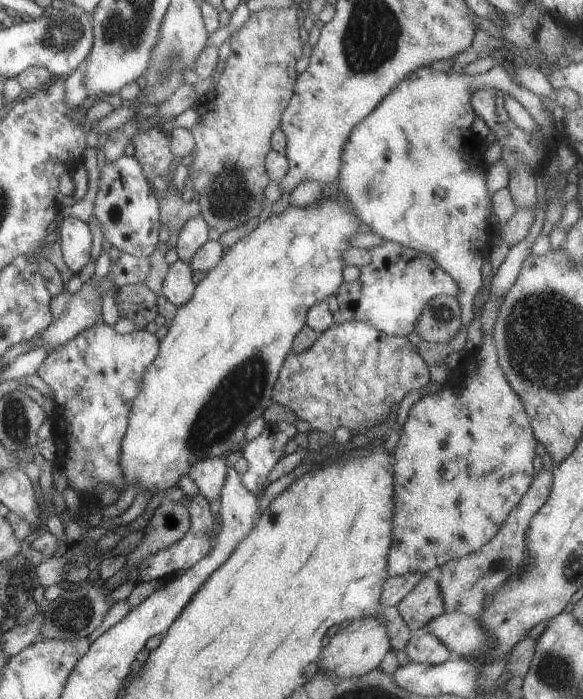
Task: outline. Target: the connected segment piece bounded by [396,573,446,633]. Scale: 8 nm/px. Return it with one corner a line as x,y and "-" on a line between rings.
429,573
402,598
396,606
412,633
419,633
426,624
446,612
442,590
436,573

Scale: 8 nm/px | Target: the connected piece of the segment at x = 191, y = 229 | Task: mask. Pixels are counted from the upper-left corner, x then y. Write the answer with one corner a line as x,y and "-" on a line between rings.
201,214
190,218
180,231
176,252
180,261
190,262
194,254
208,241
209,227

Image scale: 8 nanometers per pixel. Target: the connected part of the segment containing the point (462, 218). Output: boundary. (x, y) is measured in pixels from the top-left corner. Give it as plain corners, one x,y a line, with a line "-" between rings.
498,62
492,70
486,72
485,74
480,74
477,76
469,76
465,74
457,74
454,71
450,72
440,72
433,70
430,67
423,67
410,72
405,78
402,78
396,86
392,86
392,89
383,100
380,100
380,103
366,118
360,120
356,126
352,128
346,144
344,144
344,150
342,150
342,166
340,166
339,173
339,196
340,198
347,203
352,210
352,214
356,214
360,223
369,225
371,227
370,232
382,236
387,242
396,242
400,246
404,246
410,251
416,251
420,254
428,254
430,258
434,258
434,262
438,264
439,268
442,268
453,280
456,280
456,283
460,286
460,292
455,298
458,300
458,303
462,306
462,322
464,326
470,325
473,319
473,305
474,298
478,294
478,291
483,285
482,278
482,266
484,266
485,261
488,260
490,256
490,251
493,246
493,237
494,229
491,228
489,221
490,214
493,211
493,201
492,193
489,192
486,186
486,176
488,172
488,166
481,155
481,152
478,148
478,136
473,132
472,124
475,118
475,111
472,107
470,98
472,97
472,92
476,88
498,88
498,90
508,93
513,98
516,98
525,108
528,110
531,118
535,121
537,126
542,126
543,139
552,144
553,138
556,134
556,126
554,125
553,120
553,110
548,110
542,102
542,98
528,90
528,88
523,88
521,85
512,82
510,75
506,72
505,64

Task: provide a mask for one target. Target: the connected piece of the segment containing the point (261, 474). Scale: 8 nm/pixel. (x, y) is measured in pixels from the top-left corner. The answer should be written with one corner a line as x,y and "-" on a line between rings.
268,422
258,438
243,443
241,450
248,461
248,470
240,482
256,496
264,494
270,484
269,475
282,458
284,448
296,436
298,430
286,422

